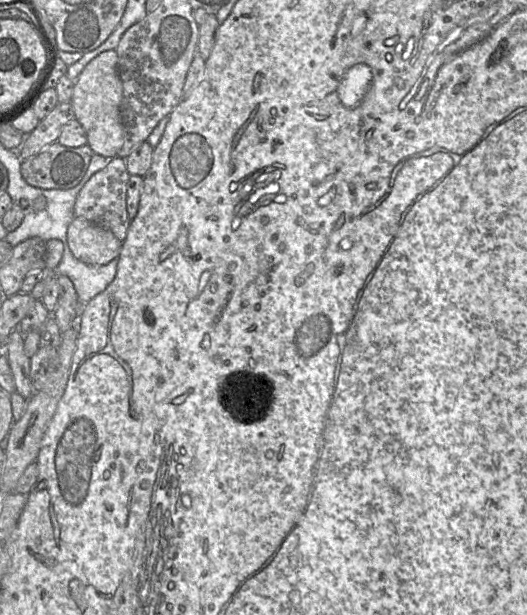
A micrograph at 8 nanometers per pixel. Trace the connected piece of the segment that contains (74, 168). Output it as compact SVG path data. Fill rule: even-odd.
M56 141L37 155L22 160L21 174L34 187L70 189L84 177L93 154L88 144L67 147Z

